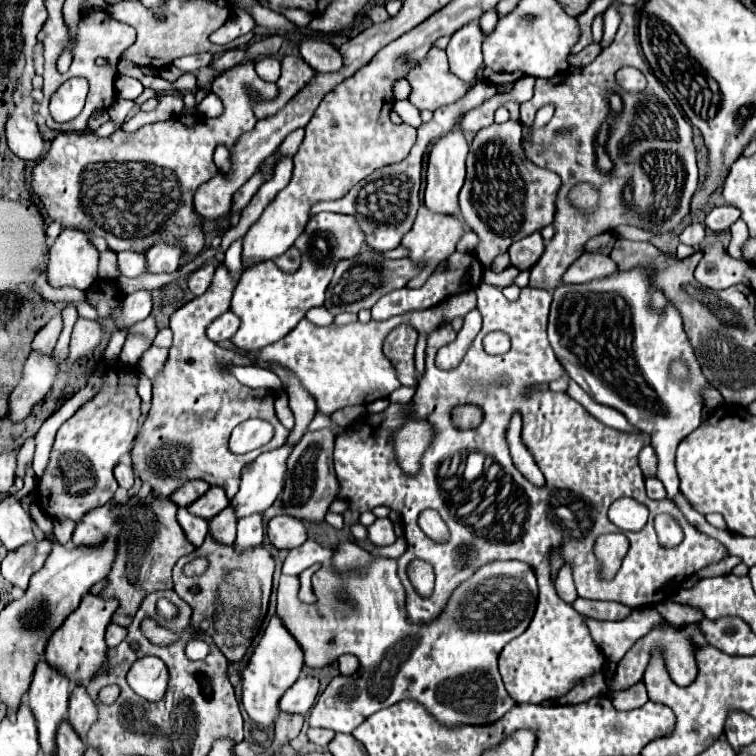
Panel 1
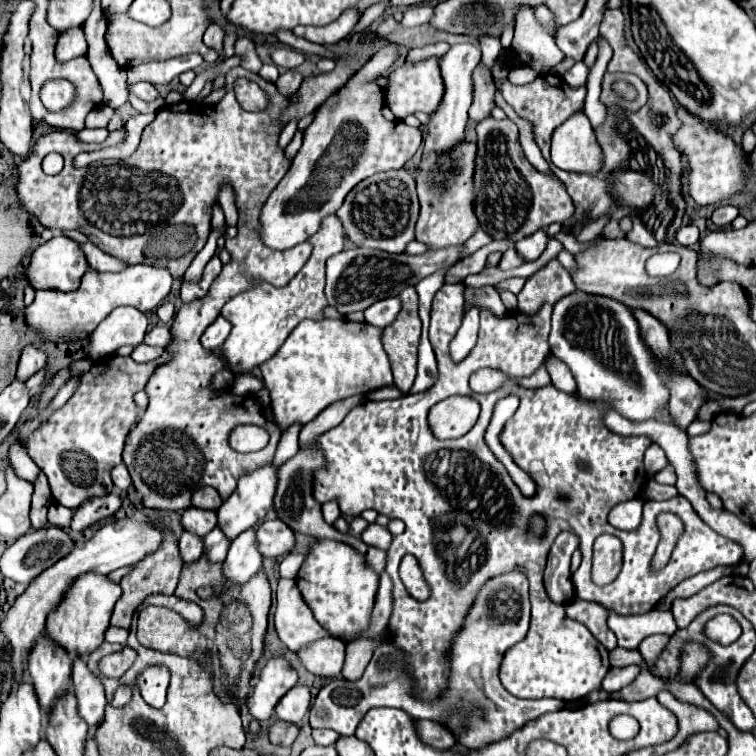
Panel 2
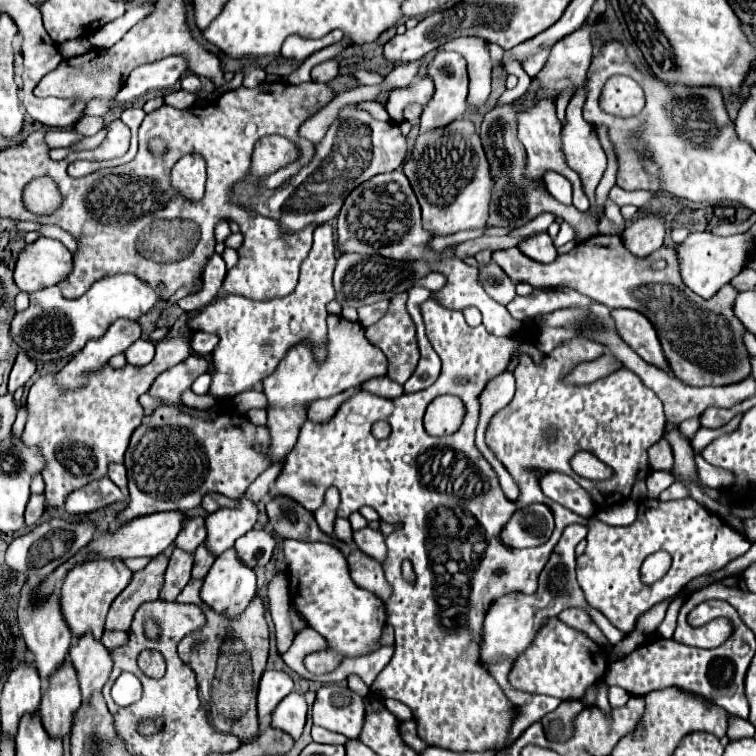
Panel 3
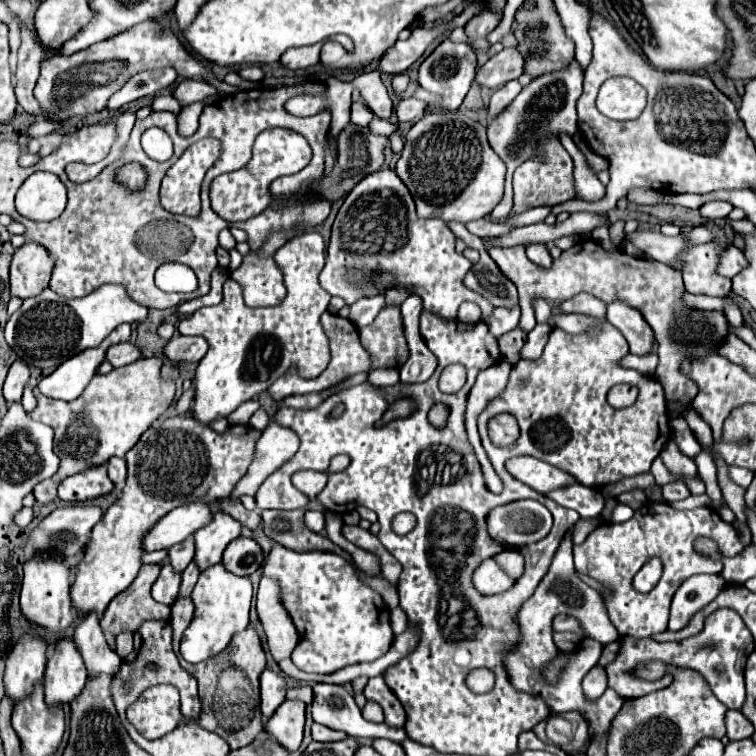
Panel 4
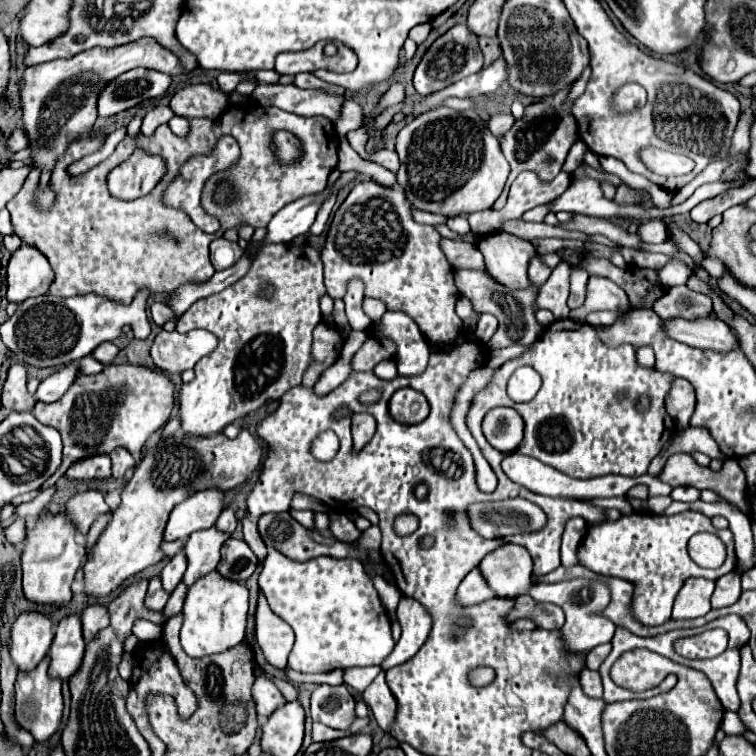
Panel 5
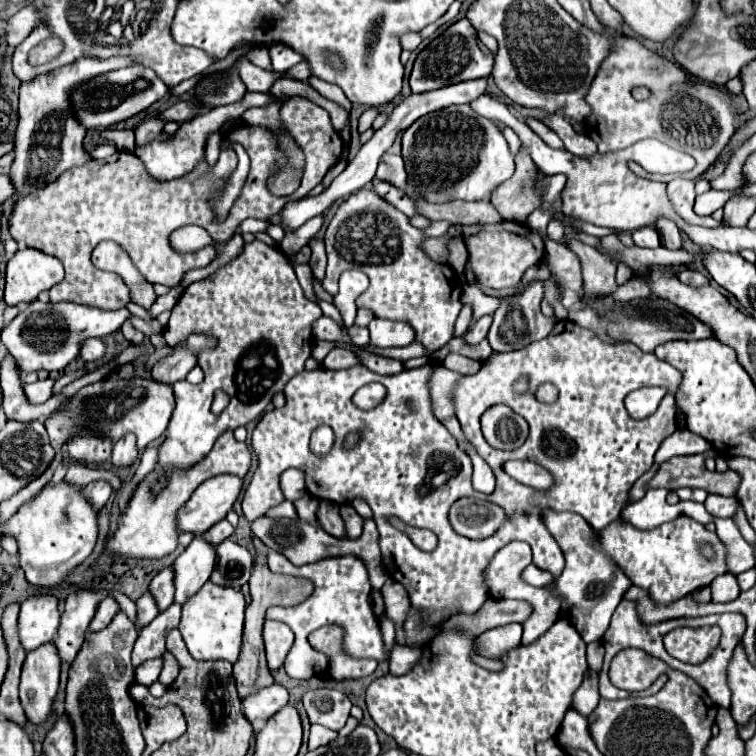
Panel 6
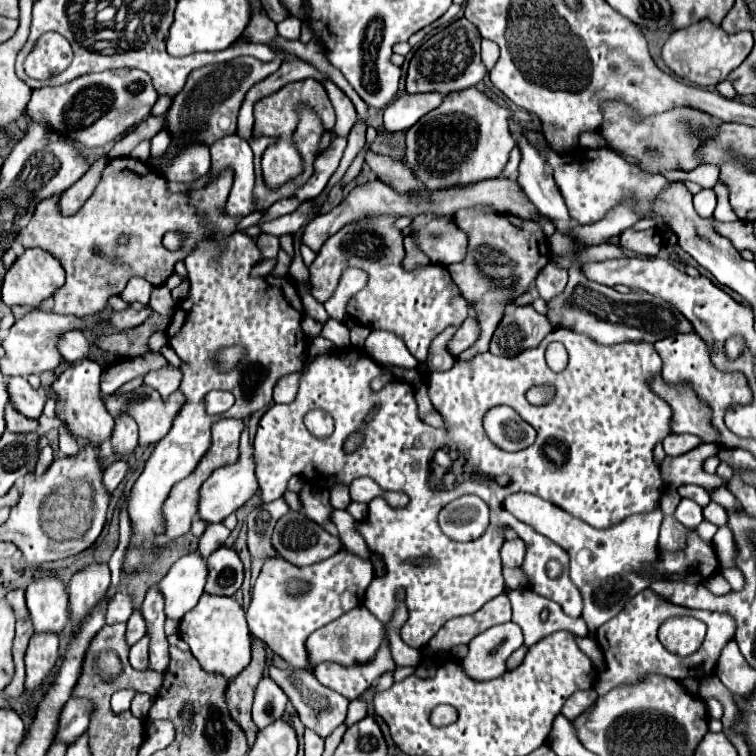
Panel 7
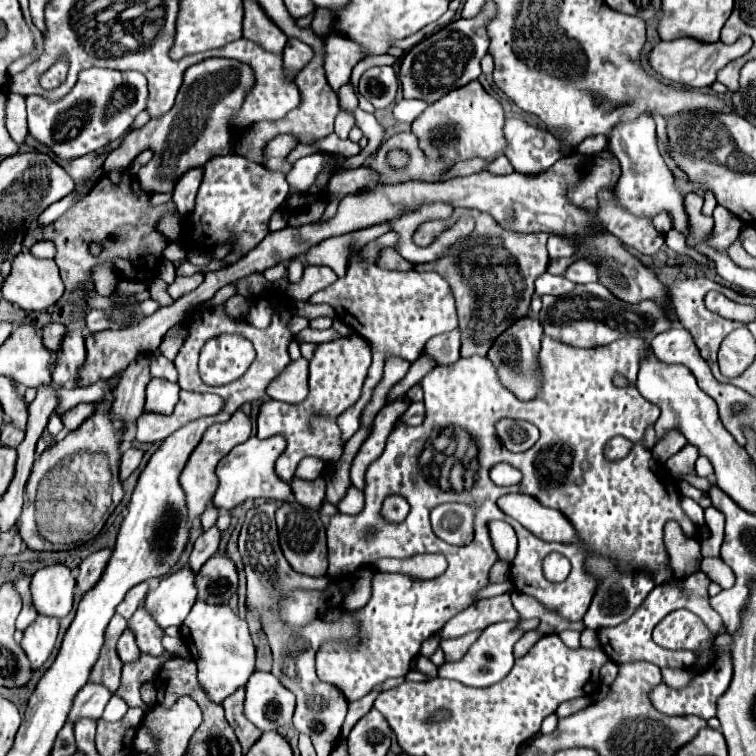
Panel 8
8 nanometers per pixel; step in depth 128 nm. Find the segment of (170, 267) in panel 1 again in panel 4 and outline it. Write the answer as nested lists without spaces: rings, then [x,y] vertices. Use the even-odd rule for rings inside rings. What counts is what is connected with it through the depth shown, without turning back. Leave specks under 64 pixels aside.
[[[104,284],[84,298],[66,300],[50,288],[36,298],[26,298],[18,312],[14,312],[6,324],[6,342],[30,366],[56,368],[64,360],[80,354],[86,348],[96,348],[100,342],[120,324],[140,324],[148,318],[148,308],[130,300],[124,288],[118,284]],[[82,324],[82,332],[80,332]]]

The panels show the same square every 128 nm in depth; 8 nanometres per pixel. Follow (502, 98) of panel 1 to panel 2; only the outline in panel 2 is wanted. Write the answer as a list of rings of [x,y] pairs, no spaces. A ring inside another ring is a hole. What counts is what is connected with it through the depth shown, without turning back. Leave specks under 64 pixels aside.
[[[480,62],[475,68],[472,76],[474,82],[474,100],[470,106],[470,118],[480,122],[490,116],[494,104],[494,92],[496,88],[492,86],[492,76],[490,72]]]

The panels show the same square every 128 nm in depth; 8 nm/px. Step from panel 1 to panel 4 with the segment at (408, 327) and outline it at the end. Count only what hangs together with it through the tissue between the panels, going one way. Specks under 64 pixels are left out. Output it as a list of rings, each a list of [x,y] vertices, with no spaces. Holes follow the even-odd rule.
[[[388,306],[380,310],[372,324],[360,328],[360,344],[368,348],[372,368],[400,368],[408,358],[408,346],[404,344],[404,328],[400,320],[400,308]]]

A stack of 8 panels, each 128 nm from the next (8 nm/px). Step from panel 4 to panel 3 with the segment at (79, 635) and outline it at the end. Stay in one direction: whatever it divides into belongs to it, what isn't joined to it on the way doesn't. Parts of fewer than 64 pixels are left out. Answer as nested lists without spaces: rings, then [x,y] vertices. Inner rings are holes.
[[[86,632],[84,636],[80,636],[80,640],[74,640],[68,650],[68,658],[78,672],[82,700],[88,702],[92,692],[102,690],[102,686],[106,684],[112,670],[112,656],[102,642]]]

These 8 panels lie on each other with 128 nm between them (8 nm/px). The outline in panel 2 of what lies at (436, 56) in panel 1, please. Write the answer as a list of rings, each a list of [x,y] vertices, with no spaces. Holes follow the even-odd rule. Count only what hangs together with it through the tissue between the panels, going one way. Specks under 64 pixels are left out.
[[[430,58],[430,60],[420,62],[416,66],[404,64],[402,68],[394,70],[388,76],[388,88],[384,90],[384,102],[398,120],[404,120],[406,116],[410,116],[418,110],[422,110],[426,114],[434,112],[434,108],[440,104],[442,96],[444,96],[444,82],[442,82],[442,76],[440,76],[438,58]]]

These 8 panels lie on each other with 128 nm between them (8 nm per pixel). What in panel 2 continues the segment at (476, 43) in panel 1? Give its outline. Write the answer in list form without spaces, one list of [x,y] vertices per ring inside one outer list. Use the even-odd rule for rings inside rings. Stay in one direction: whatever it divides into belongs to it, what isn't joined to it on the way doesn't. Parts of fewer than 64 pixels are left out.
[[[456,44],[446,56],[440,58],[440,74],[444,80],[444,96],[440,106],[430,114],[424,134],[424,152],[450,150],[464,138],[468,108],[472,104],[472,70],[480,62],[480,50],[474,44]]]

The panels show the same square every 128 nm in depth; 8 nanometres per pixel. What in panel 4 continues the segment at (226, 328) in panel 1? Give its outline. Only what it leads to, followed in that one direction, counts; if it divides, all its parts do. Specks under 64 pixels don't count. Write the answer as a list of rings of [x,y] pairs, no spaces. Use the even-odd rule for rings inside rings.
[[[174,336],[164,346],[164,356],[172,362],[200,362],[208,350],[208,342],[200,336]]]

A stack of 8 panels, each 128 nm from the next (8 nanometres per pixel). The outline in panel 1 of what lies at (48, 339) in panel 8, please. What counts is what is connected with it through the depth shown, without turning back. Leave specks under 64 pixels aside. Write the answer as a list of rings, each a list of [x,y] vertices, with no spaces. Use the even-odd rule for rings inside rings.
[[[150,346],[150,348],[142,354],[142,358],[138,360],[138,368],[140,368],[140,372],[142,372],[146,378],[154,380],[154,378],[162,372],[166,358],[168,358],[168,348]]]

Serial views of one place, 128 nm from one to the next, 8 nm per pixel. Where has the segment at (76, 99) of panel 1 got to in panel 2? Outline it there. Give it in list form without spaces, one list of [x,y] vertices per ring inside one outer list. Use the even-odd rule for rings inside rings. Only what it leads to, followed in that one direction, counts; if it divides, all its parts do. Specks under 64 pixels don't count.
[[[64,78],[48,80],[40,90],[40,100],[48,110],[62,110],[64,106],[72,103],[74,96],[74,85]]]

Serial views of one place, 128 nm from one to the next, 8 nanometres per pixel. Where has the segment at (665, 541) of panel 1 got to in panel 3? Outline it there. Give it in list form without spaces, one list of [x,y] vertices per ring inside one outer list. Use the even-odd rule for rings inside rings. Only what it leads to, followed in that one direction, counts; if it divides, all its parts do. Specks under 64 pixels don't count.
[[[656,552],[656,554],[650,554],[644,564],[642,564],[642,570],[640,570],[640,580],[650,586],[654,582],[658,582],[670,568],[670,554],[668,552]]]

